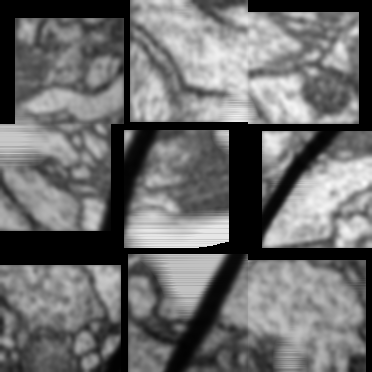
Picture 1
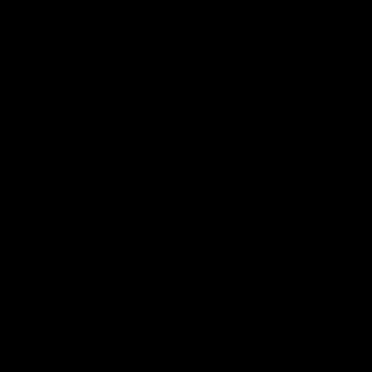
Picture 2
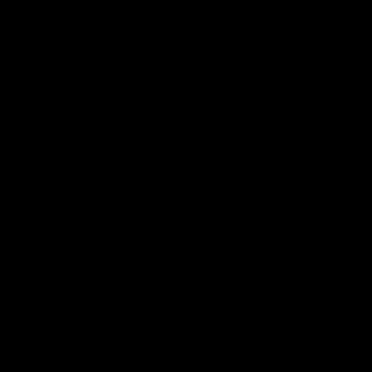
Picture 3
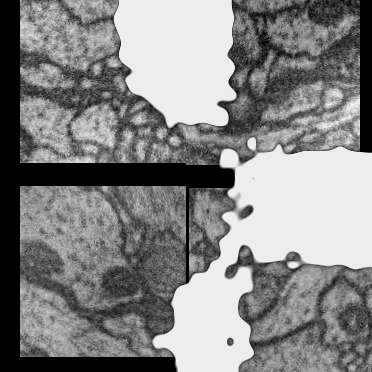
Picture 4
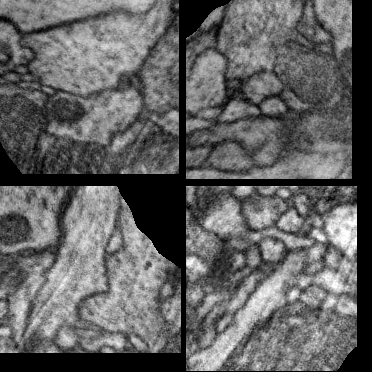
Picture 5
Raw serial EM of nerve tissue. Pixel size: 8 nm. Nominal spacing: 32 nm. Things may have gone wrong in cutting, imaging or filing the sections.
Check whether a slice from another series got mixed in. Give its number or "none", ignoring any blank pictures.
none

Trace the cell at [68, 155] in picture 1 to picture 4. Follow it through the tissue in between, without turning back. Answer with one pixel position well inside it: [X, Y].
[44, 76]

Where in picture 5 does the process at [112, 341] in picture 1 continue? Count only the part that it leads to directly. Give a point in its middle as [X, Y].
[234, 110]

